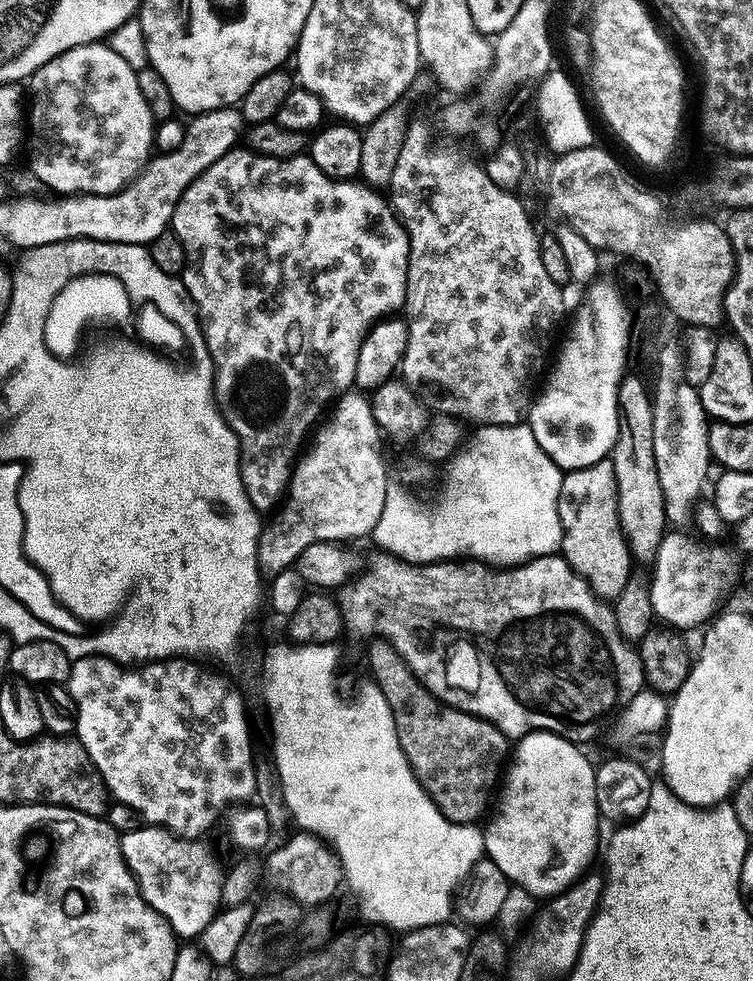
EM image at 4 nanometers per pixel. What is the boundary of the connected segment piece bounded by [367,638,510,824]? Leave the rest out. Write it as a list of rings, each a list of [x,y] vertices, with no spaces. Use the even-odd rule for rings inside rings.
[[[372,638],[367,644],[371,679],[375,680],[378,690],[382,690],[390,714],[394,714],[394,730],[398,730],[398,742],[414,770],[416,781],[447,820],[476,824],[479,816],[489,811],[490,801],[501,783],[502,769],[510,756],[509,737],[489,720],[443,704],[434,693],[426,690],[390,641]]]

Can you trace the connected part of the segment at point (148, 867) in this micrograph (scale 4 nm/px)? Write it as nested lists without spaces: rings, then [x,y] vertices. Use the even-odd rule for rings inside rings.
[[[156,825],[139,826],[135,830],[123,833],[120,838],[123,860],[139,882],[139,892],[143,900],[156,912],[166,918],[172,932],[179,938],[195,939],[208,926],[221,907],[221,882],[223,875],[219,871],[207,848],[198,840],[185,840],[174,837],[172,833]]]

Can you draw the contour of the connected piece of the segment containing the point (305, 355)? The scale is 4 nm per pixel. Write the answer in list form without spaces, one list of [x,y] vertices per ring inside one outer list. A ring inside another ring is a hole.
[[[235,146],[229,149],[222,158],[218,158],[200,177],[190,182],[190,186],[185,188],[173,212],[170,230],[178,238],[178,242],[182,242],[184,251],[182,279],[188,296],[196,305],[196,315],[200,317],[200,329],[204,332],[204,341],[210,350],[212,364],[216,367],[214,385],[216,404],[220,407],[220,413],[224,415],[226,423],[236,431],[236,437],[240,443],[242,482],[246,486],[246,494],[250,502],[261,514],[271,513],[284,500],[289,480],[292,477],[293,464],[301,451],[300,443],[303,442],[308,427],[313,423],[312,428],[321,419],[320,411],[324,407],[323,412],[333,401],[355,385],[358,350],[366,334],[385,314],[393,313],[390,311],[394,308],[400,310],[404,307],[408,281],[408,235],[391,203],[385,197],[383,200],[380,196],[383,195],[363,182],[331,180],[329,176],[322,174],[322,170],[318,170],[318,166],[314,166],[311,155],[301,154],[292,156],[288,160],[279,160],[273,156],[262,156],[247,146]],[[362,280],[368,282],[368,310],[360,310],[358,298],[354,298],[354,302],[350,302],[350,298],[346,298],[344,302],[342,298],[342,306],[340,306],[338,294],[342,292],[344,296],[346,292],[346,296],[350,296],[350,292],[352,294],[358,292],[354,296],[360,296],[360,290],[356,288],[360,288]],[[348,304],[356,304],[358,310],[344,310],[344,306]]]

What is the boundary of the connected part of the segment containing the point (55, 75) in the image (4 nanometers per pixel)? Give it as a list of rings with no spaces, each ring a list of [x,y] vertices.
[[[97,42],[74,46],[74,50],[66,50],[58,54],[58,58],[50,58],[50,62],[46,62],[46,66],[39,68],[27,81],[26,88],[32,91],[32,104],[30,100],[30,107],[26,112],[26,152],[28,148],[26,167],[34,174],[34,178],[39,178],[44,183],[49,193],[60,196],[114,195],[127,187],[147,167],[148,161],[154,156],[158,121],[150,114],[150,106],[146,106],[146,98],[142,98],[136,73],[137,69],[131,68],[124,59],[118,58],[118,54],[114,54],[114,50],[108,47],[107,43]]]

